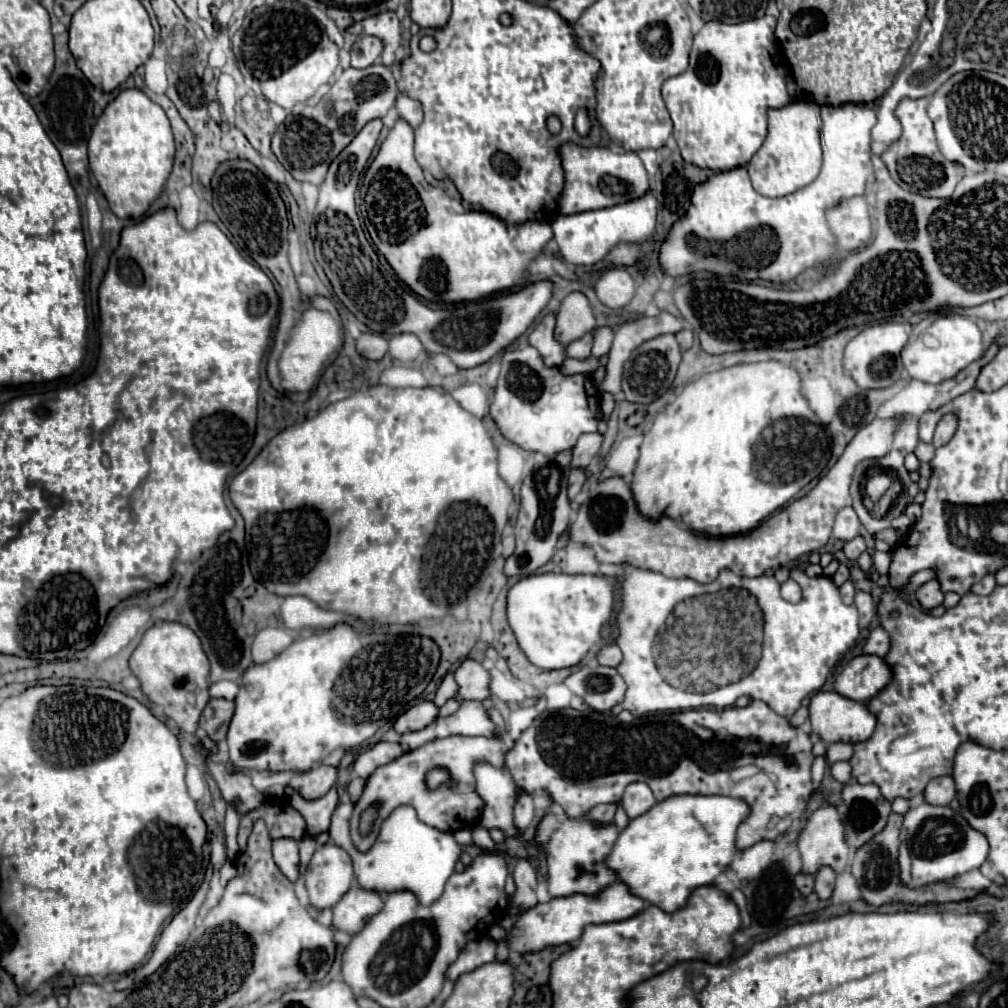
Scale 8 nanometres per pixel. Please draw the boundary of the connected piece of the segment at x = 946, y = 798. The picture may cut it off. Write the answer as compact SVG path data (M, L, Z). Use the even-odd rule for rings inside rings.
M937 777L937 779L929 781L923 795L929 805L949 805L955 797L953 779L951 777Z

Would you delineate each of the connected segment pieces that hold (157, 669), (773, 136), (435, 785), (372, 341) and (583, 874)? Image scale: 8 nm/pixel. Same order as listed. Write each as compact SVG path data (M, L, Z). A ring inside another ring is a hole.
M177 621L155 623L143 635L141 643L133 651L129 667L139 677L143 693L153 703L161 705L163 713L171 717L181 731L195 735L201 711L205 709L211 697L209 697L209 659L193 629Z
M797 99L781 109L769 111L767 139L747 165L753 189L765 197L783 197L809 185L821 169L819 131L819 105L809 99Z
M435 767L435 769L429 769L427 775L425 775L425 785L427 789L439 789L441 785L453 781L451 773L445 769L445 767Z
M363 333L357 339L357 351L365 357L365 359L381 359L387 353L387 339L383 339L377 333Z
M545 815L537 829L537 841L547 851L547 879L553 897L569 893L597 893L605 885L615 881L611 869L603 865L603 857L611 851L619 831L615 825L595 827L583 819L567 819L559 823L555 815Z

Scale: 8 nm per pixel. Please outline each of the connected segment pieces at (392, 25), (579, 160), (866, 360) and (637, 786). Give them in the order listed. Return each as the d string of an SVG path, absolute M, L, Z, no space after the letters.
M393 11L359 21L355 25L351 25L349 31L379 37L385 45L383 47L383 65L391 67L395 63L395 51L399 49L399 43L401 43L401 25L399 25L399 19Z
M563 143L559 147L559 157L565 171L563 193L557 201L561 215L573 215L625 203L633 197L641 197L641 193L649 189L647 173L637 153L613 153L607 147L581 147L575 143Z
M897 321L871 323L847 343L843 365L861 389L891 387L901 377L901 371L903 371L901 349L907 343L907 337L909 337L909 333L907 333L905 323L897 323Z
M631 783L627 785L623 797L621 797L621 807L625 809L629 819L635 819L643 813L647 813L655 805L655 797L651 789L645 783Z

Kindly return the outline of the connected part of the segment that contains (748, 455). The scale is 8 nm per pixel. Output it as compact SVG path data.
M759 361L759 363L739 363L733 367L727 367L723 371L707 373L693 383L689 383L671 405L667 405L653 421L651 429L645 433L641 443L641 455L635 469L635 487L631 481L631 489L637 497L637 505L641 505L641 513L645 517L657 517L657 513L669 513L669 517L683 521L689 525L689 529L697 533L705 533L711 537L725 537L725 535L739 535L755 529L763 519L767 519L771 513L775 513L779 507L787 505L793 497L799 495L799 491L811 483L815 477L823 473L831 457L831 435L829 427L819 421L819 417L809 409L809 403L801 389L801 377L799 373L779 361Z

